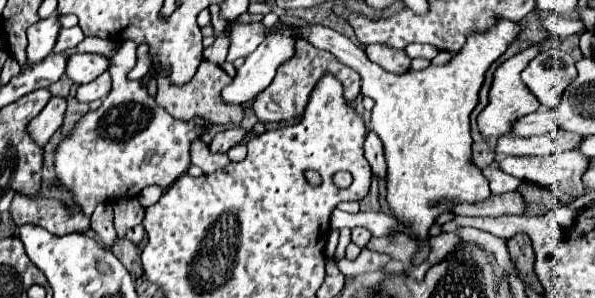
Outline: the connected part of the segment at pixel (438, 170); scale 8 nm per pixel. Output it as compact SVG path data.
M500 19L488 31L472 31L466 37L464 49L460 49L446 65L432 65L422 71L406 71L402 75L380 69L348 37L324 25L292 25L290 29L296 37L310 41L318 49L330 51L338 61L358 71L362 77L362 93L376 99L372 125L386 151L388 203L396 219L406 225L410 233L420 237L420 251L412 261L414 265L420 263L430 251L426 241L436 215L452 209L454 203L478 203L490 197L486 177L470 159L470 113L478 103L484 73L516 41L522 31L520 23Z

